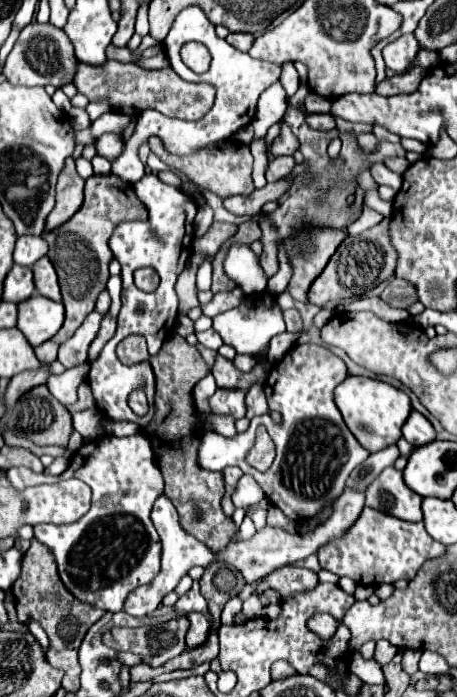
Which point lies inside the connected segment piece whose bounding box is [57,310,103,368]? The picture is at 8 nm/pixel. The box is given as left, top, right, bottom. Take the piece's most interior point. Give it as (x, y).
(72, 353)

